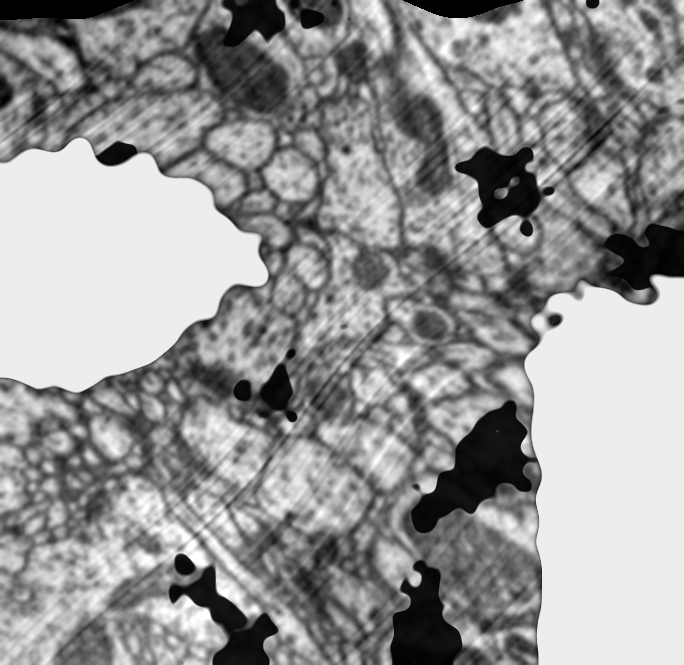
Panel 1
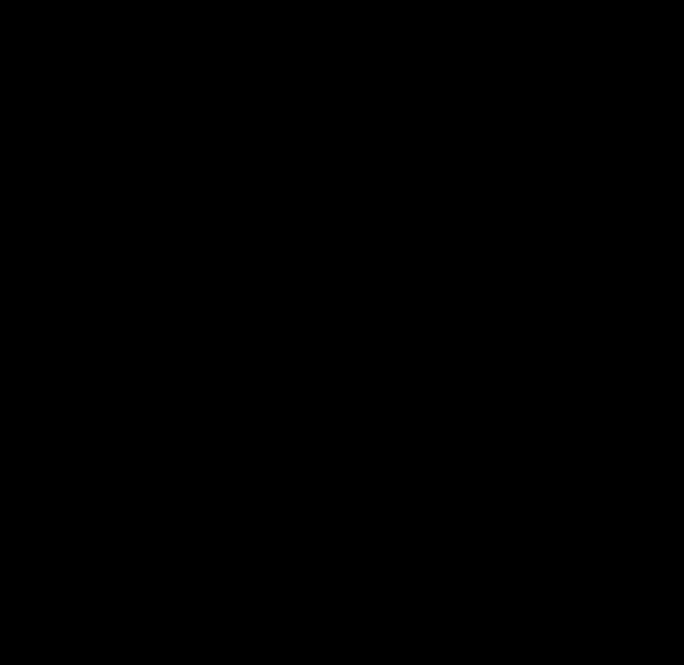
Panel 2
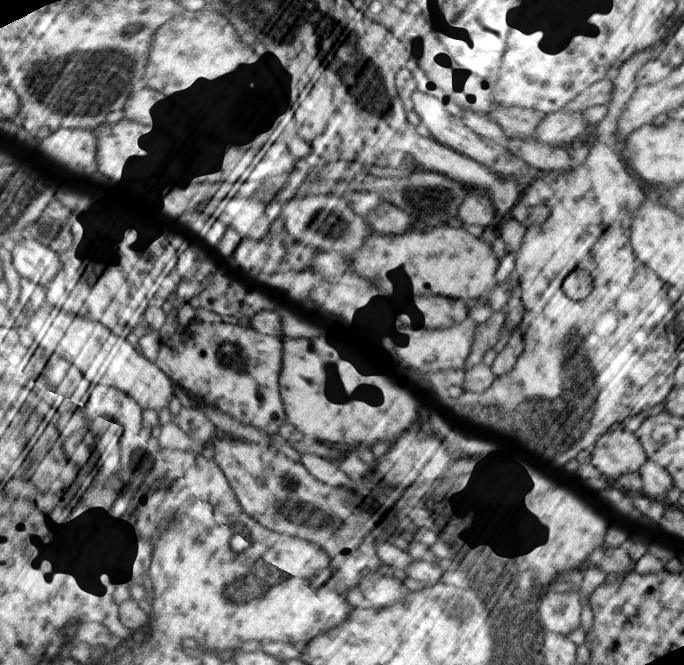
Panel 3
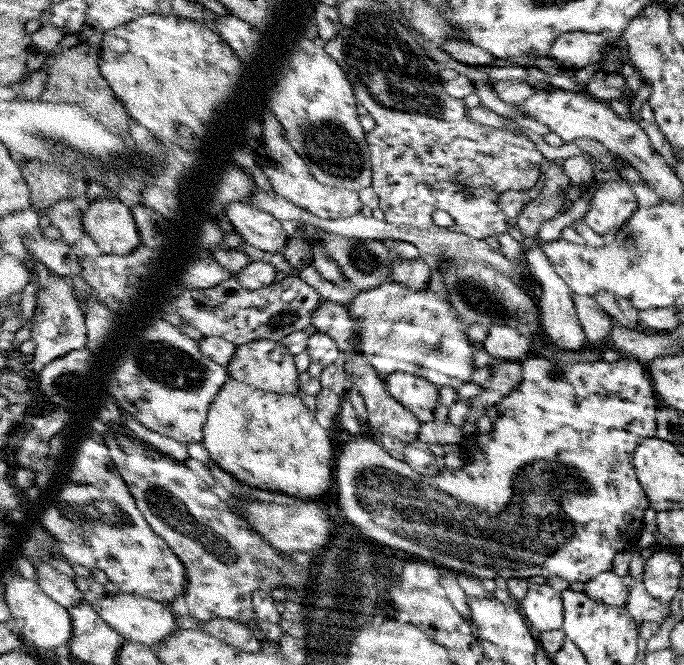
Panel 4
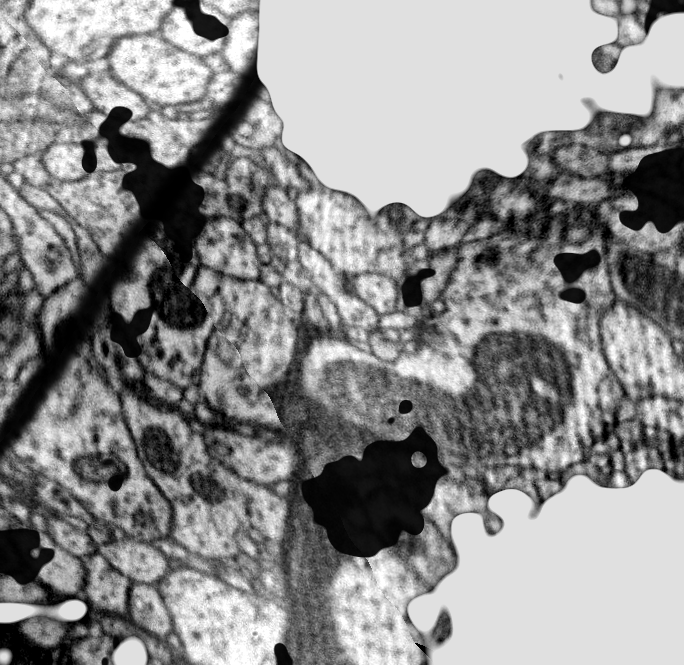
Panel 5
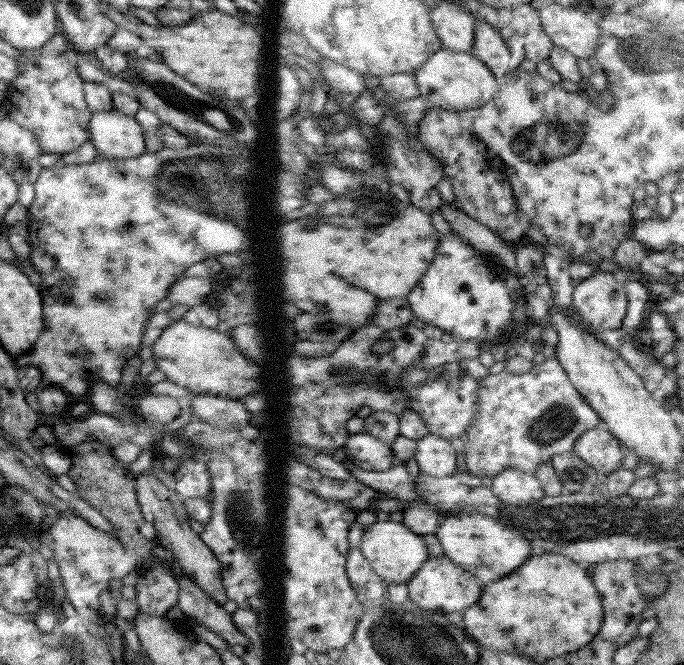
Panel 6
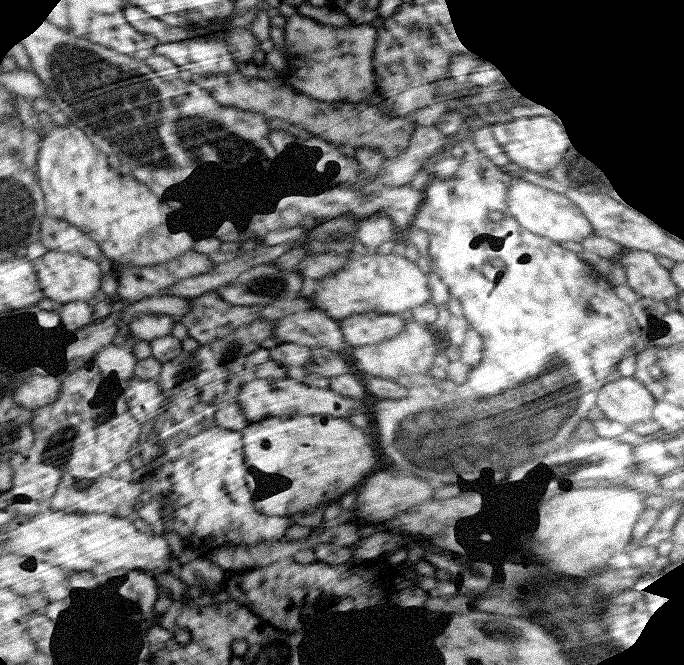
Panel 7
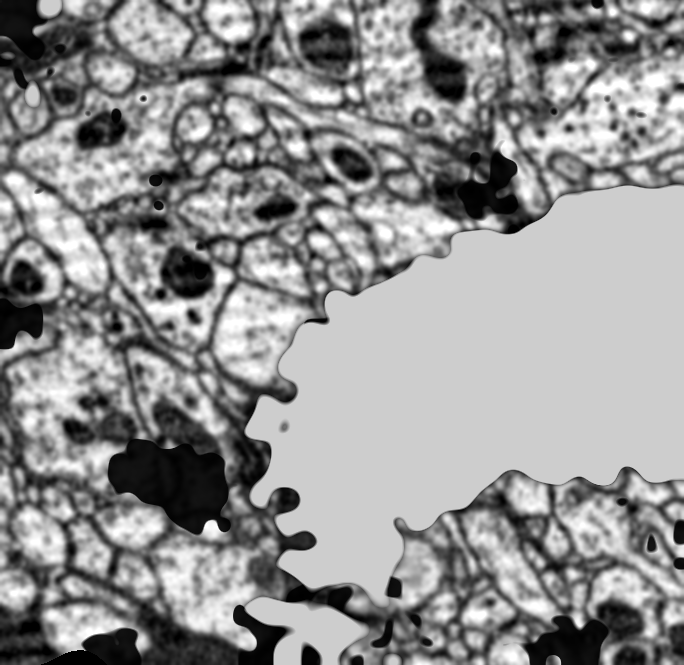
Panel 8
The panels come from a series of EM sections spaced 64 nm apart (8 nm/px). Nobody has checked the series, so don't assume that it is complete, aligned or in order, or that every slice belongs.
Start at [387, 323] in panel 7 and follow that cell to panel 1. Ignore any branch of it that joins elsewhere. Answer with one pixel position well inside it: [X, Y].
[440, 382]

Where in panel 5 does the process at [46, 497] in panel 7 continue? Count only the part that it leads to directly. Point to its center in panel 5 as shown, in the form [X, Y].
[67, 163]

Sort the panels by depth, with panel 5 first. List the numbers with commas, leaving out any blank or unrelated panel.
5, 4, 8, 3, 7, 6, 1

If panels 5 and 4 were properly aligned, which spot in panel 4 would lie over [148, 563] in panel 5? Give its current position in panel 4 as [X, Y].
[143, 620]

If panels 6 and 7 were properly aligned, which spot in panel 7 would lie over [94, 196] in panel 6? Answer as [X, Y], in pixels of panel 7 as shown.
[586, 336]

